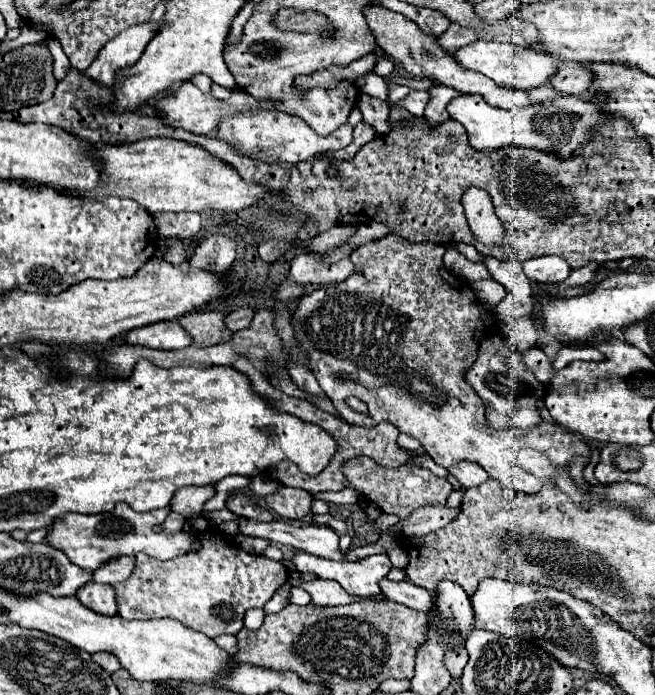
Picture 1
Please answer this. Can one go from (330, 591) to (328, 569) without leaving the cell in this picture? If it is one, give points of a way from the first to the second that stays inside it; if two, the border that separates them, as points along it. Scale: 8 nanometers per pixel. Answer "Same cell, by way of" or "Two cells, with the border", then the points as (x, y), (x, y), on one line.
Two cells, with the border (318, 578), (338, 582), (338, 584), (346, 592), (353, 594), (355, 597), (372, 597), (373, 595), (378, 595), (381, 593)

